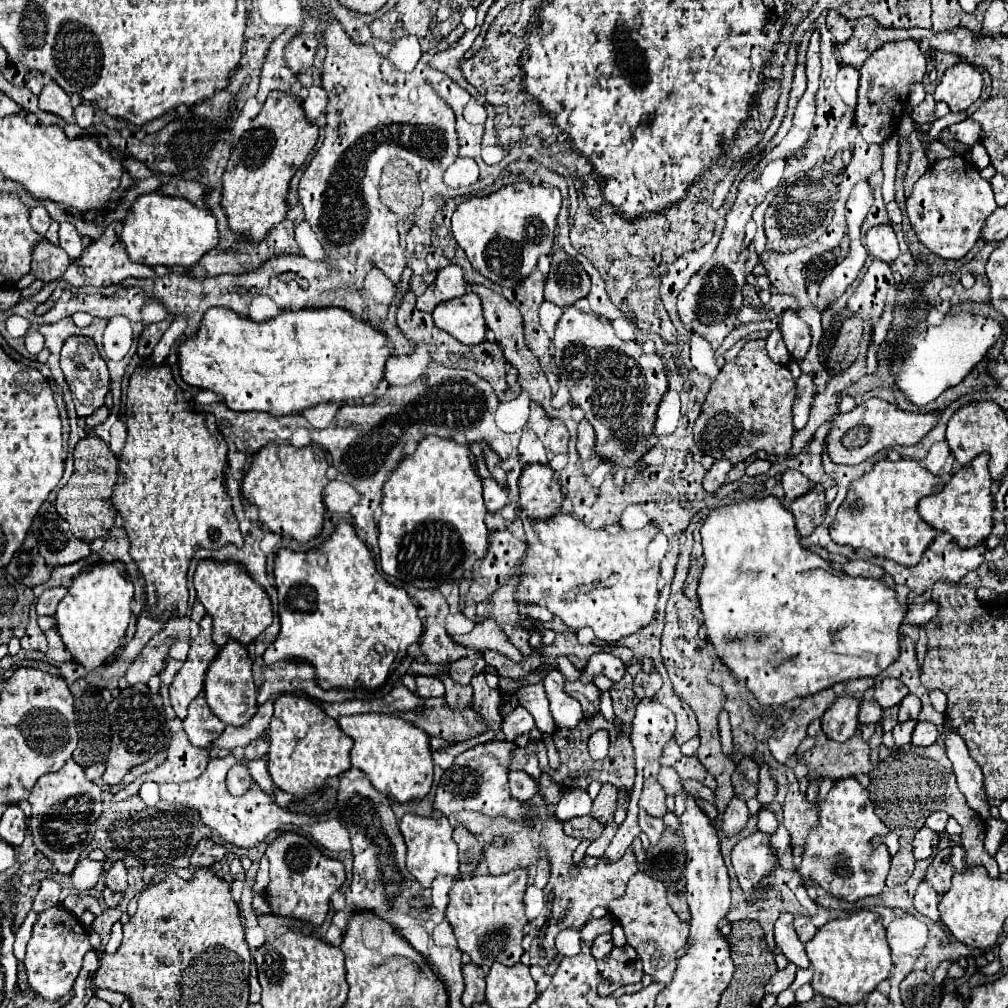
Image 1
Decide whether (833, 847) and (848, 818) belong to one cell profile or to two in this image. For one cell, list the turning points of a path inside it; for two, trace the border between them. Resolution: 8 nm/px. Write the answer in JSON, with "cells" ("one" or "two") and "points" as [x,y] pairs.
{"cells":"one","points":[[843,836]]}

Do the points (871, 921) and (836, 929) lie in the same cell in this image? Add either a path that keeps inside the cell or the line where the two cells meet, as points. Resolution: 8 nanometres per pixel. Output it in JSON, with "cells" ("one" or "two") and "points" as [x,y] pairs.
{"cells":"one","points":[[853,922]]}

